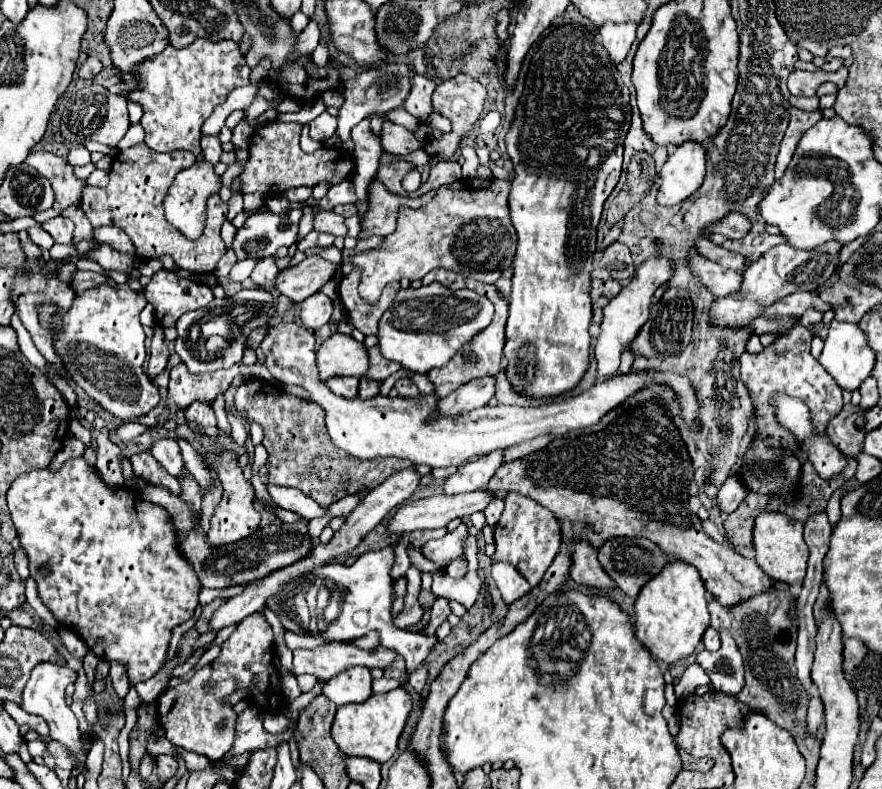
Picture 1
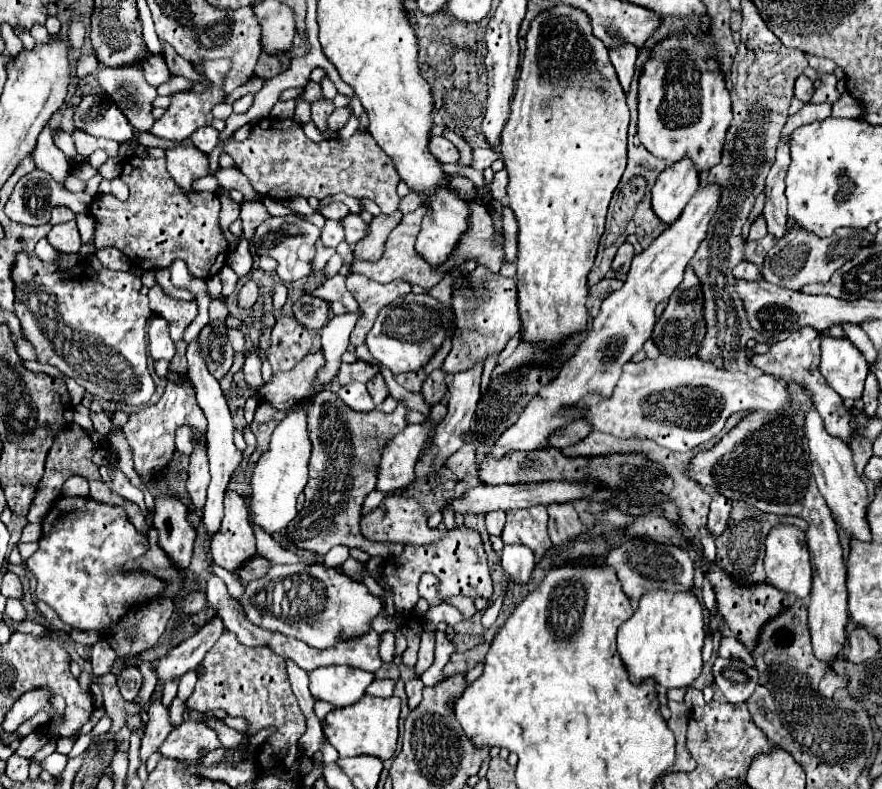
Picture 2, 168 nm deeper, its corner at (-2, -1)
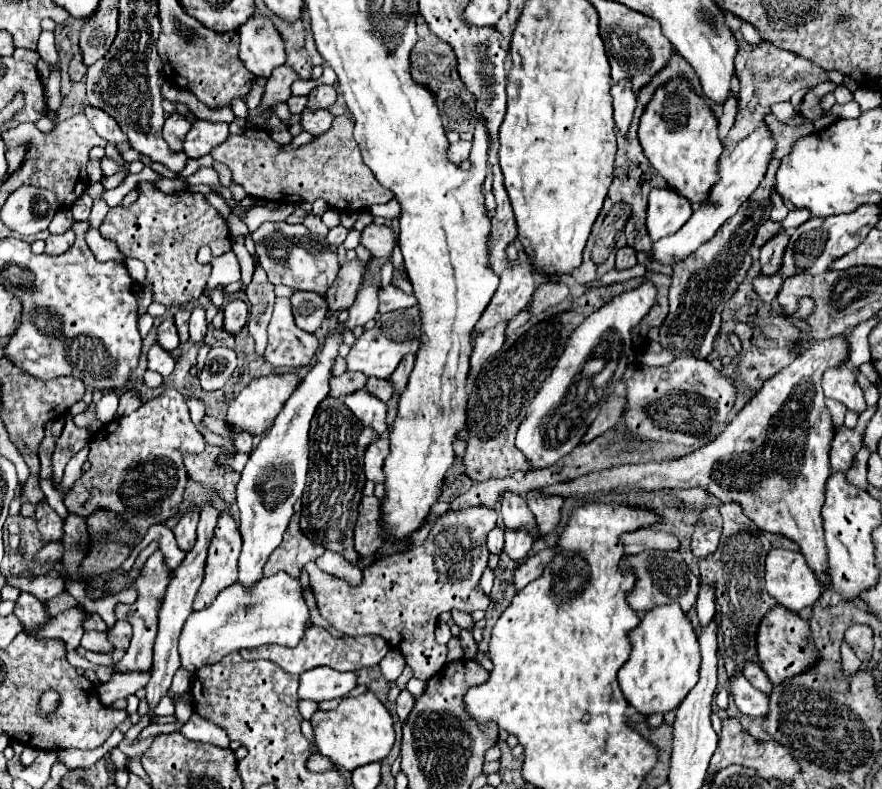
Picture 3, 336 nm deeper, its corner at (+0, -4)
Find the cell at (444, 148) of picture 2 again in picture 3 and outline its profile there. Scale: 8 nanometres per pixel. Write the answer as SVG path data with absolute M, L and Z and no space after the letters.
M455 142L455 144L449 144L447 148L447 158L453 162L453 164L459 164L463 160L469 158L469 152L471 152L471 142Z

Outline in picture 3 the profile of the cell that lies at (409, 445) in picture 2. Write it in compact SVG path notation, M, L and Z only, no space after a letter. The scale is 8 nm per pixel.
M377 438L375 442L371 442L365 454L365 468L363 468L367 480L385 482L383 462L387 456L389 456L389 438Z

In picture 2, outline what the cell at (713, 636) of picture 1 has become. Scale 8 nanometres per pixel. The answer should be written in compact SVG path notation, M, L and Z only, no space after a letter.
M723 637L723 639L721 639L719 655L721 655L721 657L733 657L733 659L743 661L745 665L753 665L753 667L755 667L753 655L751 655L737 639L733 639L733 637Z

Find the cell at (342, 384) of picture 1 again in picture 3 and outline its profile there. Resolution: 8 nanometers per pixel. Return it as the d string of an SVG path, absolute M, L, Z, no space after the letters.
M365 388L359 392L353 392L349 396L343 398L343 402L347 404L347 408L365 424L371 426L373 430L377 430L379 434L385 432L387 424L385 424L385 412L387 406L383 402L379 402L379 398L371 396Z

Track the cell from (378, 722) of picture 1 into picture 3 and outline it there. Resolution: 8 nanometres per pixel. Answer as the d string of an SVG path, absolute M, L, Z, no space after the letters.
M365 692L359 698L343 698L337 710L317 710L311 718L311 724L319 752L345 770L355 770L357 766L385 760L395 742L393 718L373 692Z

